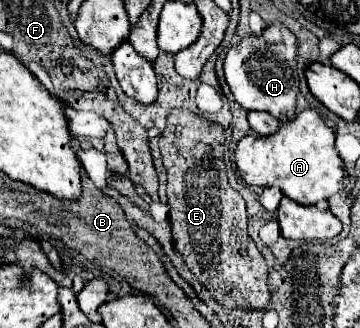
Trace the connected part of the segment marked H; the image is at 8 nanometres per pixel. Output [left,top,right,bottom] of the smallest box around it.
[223,24,299,134]

